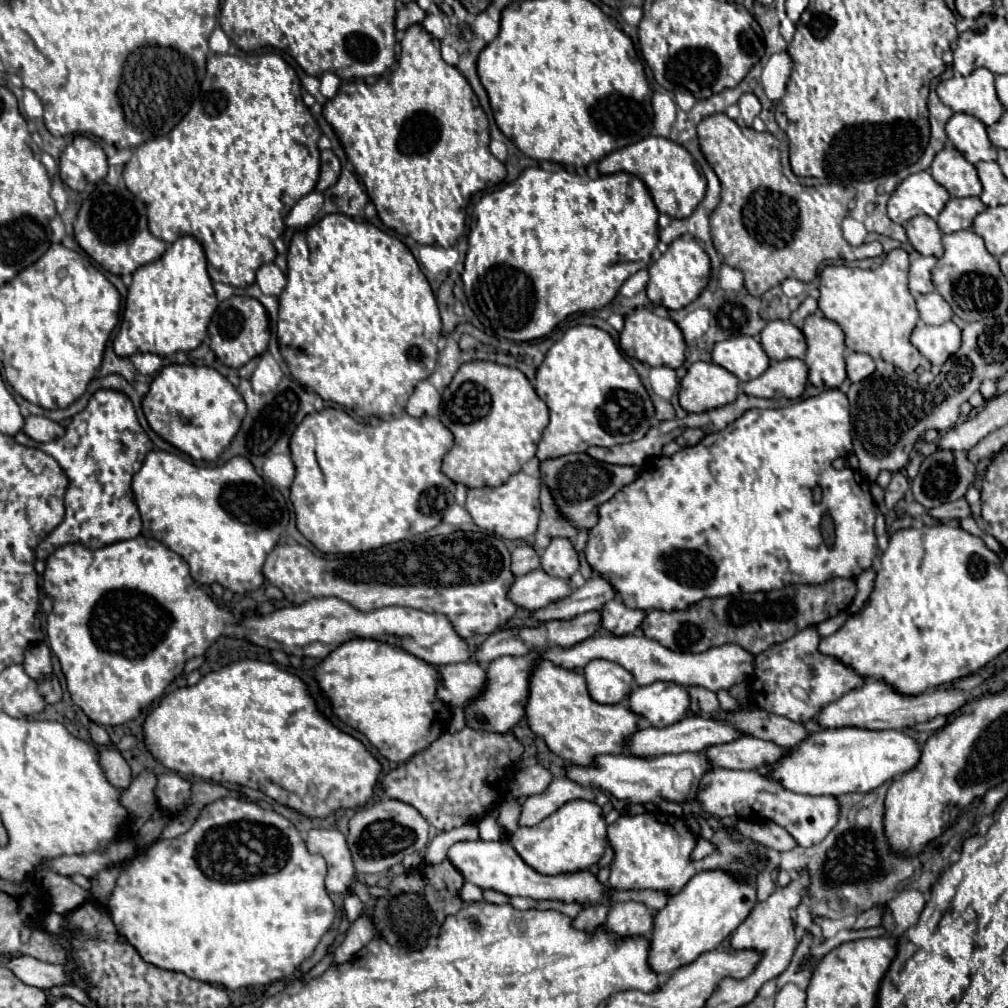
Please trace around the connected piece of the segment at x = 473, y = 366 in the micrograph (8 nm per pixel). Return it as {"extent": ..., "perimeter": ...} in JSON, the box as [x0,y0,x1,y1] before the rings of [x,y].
{"extent":[438,361,548,487],"perimeter":[[[470,361],[456,371],[452,383],[442,393],[442,413],[438,419],[454,435],[454,447],[444,455],[442,473],[448,475],[454,483],[462,483],[466,487],[486,487],[502,485],[534,457],[542,431],[548,425],[548,407],[536,395],[534,387],[528,383],[522,371],[492,361]]]}

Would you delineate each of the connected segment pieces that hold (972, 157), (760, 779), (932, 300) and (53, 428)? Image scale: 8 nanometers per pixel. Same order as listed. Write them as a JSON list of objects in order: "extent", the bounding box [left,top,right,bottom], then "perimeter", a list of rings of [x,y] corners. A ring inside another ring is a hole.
[{"extent":[946,113,998,161],"perimeter":[[[954,113],[946,123],[946,135],[954,147],[970,161],[996,161],[998,149],[986,135],[986,125],[966,113]]]},{"extent":[700,767,838,847],"perimeter":[[[712,767],[712,773],[700,781],[700,807],[718,817],[740,817],[750,821],[774,821],[784,827],[802,847],[820,843],[838,819],[838,803],[834,797],[810,797],[784,789],[780,783],[766,779],[758,771],[732,771]]]},{"extent":[916,291,952,325],"perimeter":[[[936,291],[926,293],[926,295],[918,295],[916,297],[916,307],[918,307],[920,319],[926,325],[942,325],[942,323],[952,319],[950,305]]]},{"extent":[24,415,64,443],"perimeter":[[[30,415],[26,417],[26,423],[24,423],[24,433],[38,441],[38,443],[48,443],[48,441],[54,441],[58,437],[64,435],[64,429],[60,423],[48,419],[48,417],[38,417],[38,415]]]}]

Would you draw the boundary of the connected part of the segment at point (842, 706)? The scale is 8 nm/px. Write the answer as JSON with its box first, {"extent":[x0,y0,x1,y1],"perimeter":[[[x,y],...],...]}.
{"extent":[818,677,968,729],"perimeter":[[[868,677],[860,689],[842,695],[840,699],[828,703],[818,713],[818,723],[824,729],[840,729],[840,727],[860,727],[860,729],[904,729],[914,723],[928,721],[936,715],[950,715],[958,711],[968,701],[966,693],[962,691],[948,691],[948,689],[934,689],[922,695],[906,697],[892,691],[884,681]]]}

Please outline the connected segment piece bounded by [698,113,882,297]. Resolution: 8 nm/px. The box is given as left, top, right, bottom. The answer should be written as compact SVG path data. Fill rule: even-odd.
M716 113L700 121L698 137L700 137L700 149L722 185L720 193L722 199L709 219L712 227L712 243L716 251L722 253L726 265L740 269L744 273L744 287L750 295L760 297L764 291L782 283L786 277L810 283L816 277L818 265L826 259L856 261L882 255L882 245L878 241L852 247L842 237L840 225L848 214L848 201L854 199L856 191L852 187L840 185L840 197L834 195L826 199L816 191L816 187L790 183L782 173L778 139L772 133L756 132L747 127L740 128L736 125L736 121L726 117L726 113Z

